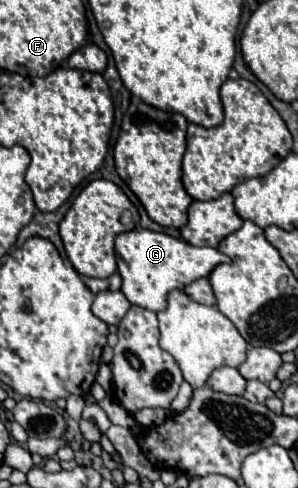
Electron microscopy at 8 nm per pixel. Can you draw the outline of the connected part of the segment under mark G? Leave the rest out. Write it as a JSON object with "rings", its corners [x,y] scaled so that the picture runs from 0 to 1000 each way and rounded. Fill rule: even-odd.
{"rings":[[[440,471],[399,480],[386,492],[386,525],[399,561],[413,570],[406,598],[433,611],[440,623],[460,623],[513,639],[554,635],[560,602],[574,594],[621,590],[648,574],[695,570],[721,545],[775,537],[775,529],[742,520],[728,508],[668,508],[628,500],[621,492],[513,471]]]}

